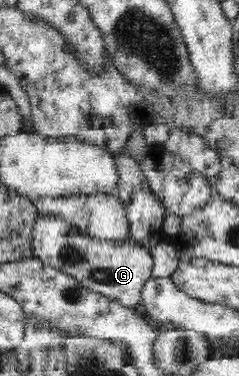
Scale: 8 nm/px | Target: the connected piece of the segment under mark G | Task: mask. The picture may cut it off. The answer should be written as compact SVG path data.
M42 215L37 221L34 229L34 239L32 239L33 257L74 276L80 284L88 286L88 289L96 290L98 293L103 293L116 301L120 301L120 303L130 309L138 309L141 289L144 287L144 282L148 281L148 278L152 276L154 269L154 258L152 257L151 249L142 244L142 242L132 241L129 235L123 240L107 240L88 236L76 228L75 231L68 229L68 233L62 235L60 231L52 229L54 227L54 225L50 225L52 221L54 219L50 217L50 221L48 221L46 215Z

